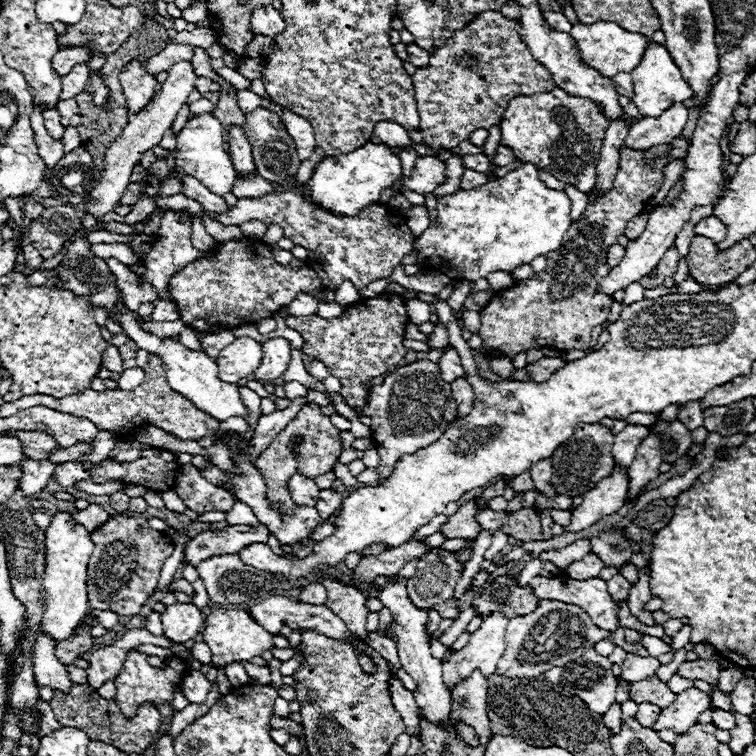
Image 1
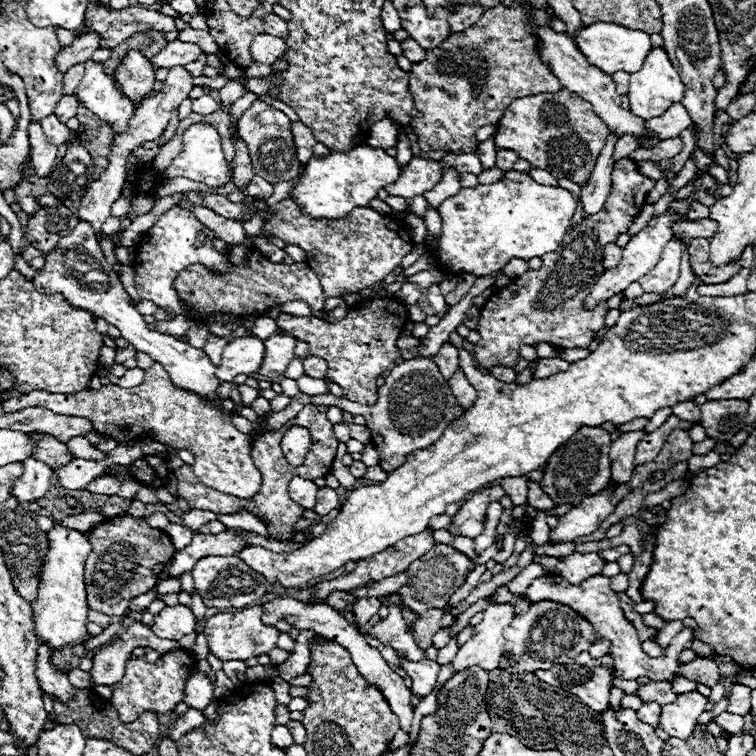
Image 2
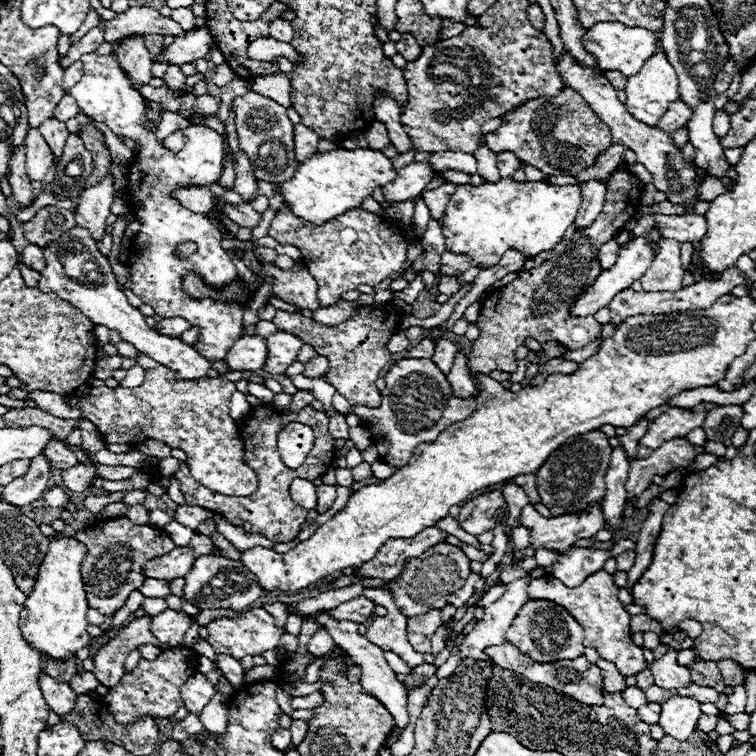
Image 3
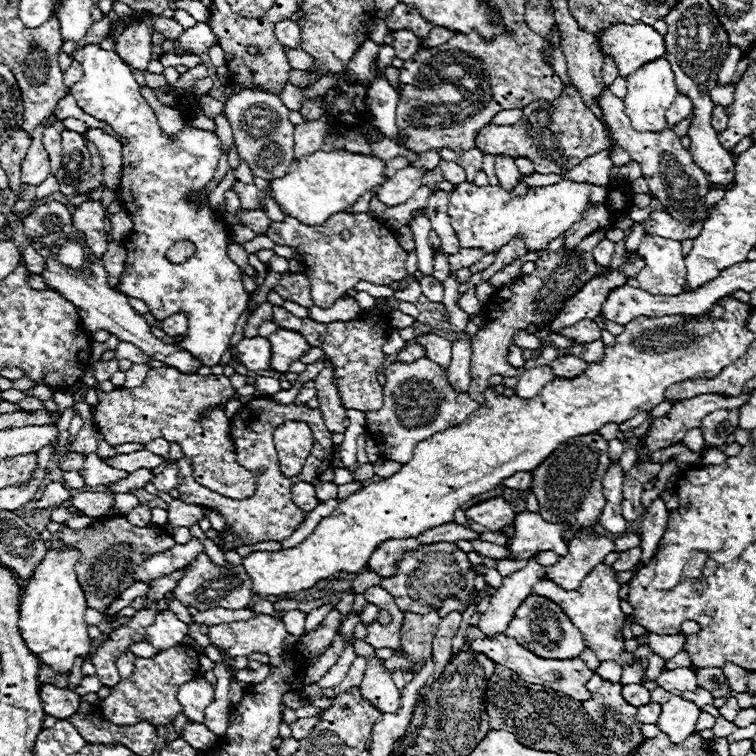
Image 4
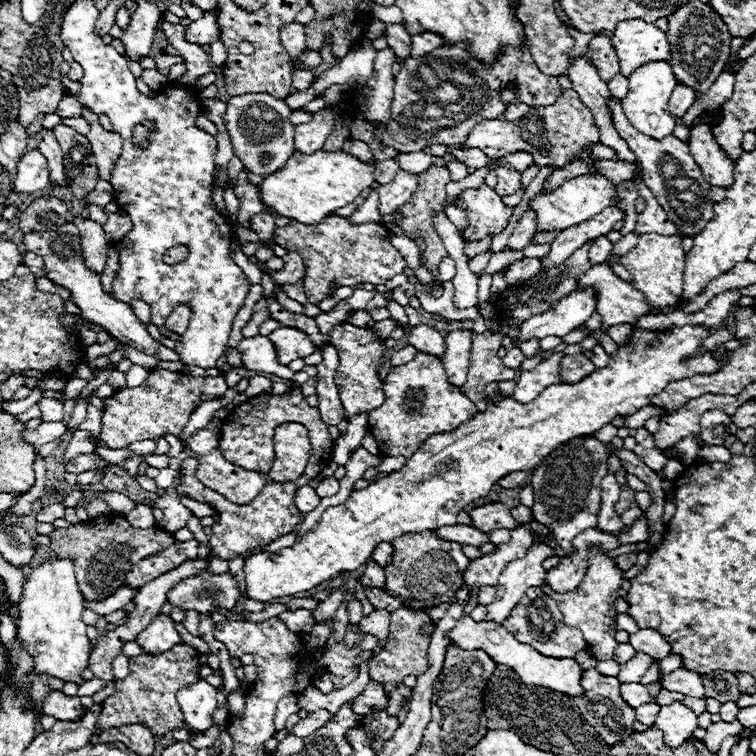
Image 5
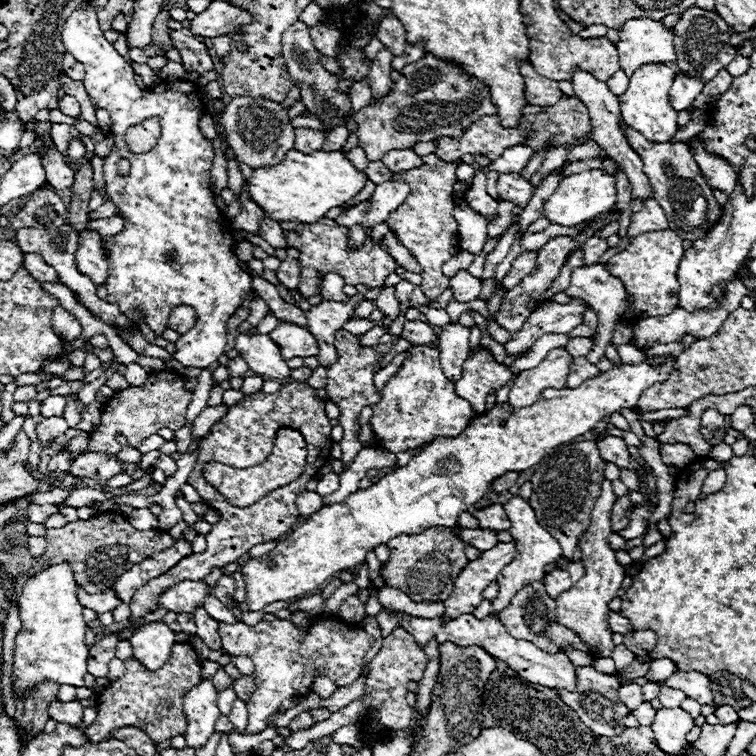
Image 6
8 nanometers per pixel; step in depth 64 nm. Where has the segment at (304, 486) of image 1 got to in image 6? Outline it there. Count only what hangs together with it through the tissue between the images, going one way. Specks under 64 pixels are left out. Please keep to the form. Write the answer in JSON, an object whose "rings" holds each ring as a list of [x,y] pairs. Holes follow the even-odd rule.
{"rings":[[[304,490],[298,494],[296,498],[296,506],[298,506],[298,512],[302,516],[312,516],[314,512],[318,512],[322,508],[322,498],[316,494],[316,492],[310,492],[310,490]]]}

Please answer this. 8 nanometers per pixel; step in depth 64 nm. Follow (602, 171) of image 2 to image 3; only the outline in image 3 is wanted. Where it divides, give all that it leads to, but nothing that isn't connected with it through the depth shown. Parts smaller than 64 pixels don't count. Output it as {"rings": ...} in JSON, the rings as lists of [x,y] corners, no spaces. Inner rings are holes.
{"rings":[[[588,180],[580,184],[580,190],[582,190],[582,204],[576,216],[578,230],[584,228],[586,224],[592,224],[592,220],[596,220],[596,216],[600,214],[606,200],[606,182]]]}

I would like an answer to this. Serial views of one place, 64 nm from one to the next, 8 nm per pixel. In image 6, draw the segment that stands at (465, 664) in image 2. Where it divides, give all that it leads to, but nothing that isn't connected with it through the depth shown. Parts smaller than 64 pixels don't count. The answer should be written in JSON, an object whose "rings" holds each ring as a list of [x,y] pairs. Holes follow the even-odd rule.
{"rings":[[[514,496],[506,506],[506,514],[512,522],[512,528],[510,528],[510,534],[512,538],[518,542],[518,554],[514,556],[514,560],[510,564],[504,566],[504,572],[500,572],[498,576],[498,596],[492,600],[492,614],[498,616],[508,604],[510,600],[526,586],[526,584],[532,584],[532,582],[538,582],[546,576],[544,572],[544,566],[558,560],[562,556],[562,550],[558,546],[558,542],[536,522],[536,514],[532,510],[532,506],[528,502],[524,502],[520,496]]]}

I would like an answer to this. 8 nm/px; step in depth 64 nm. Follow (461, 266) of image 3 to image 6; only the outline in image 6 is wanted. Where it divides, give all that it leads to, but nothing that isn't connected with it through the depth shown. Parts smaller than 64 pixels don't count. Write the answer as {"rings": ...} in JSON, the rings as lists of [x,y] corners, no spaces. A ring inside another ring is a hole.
{"rings":[[[500,200],[496,218],[488,224],[487,239],[502,234],[511,222],[511,214],[515,205],[512,202]]]}

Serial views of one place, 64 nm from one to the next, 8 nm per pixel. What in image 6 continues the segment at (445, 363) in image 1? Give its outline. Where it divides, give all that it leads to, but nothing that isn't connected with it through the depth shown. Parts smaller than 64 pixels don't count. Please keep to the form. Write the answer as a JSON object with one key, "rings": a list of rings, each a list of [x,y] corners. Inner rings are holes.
{"rings":[[[406,322],[404,330],[402,330],[402,338],[408,340],[410,344],[416,344],[416,346],[432,346],[432,348],[438,348],[438,336],[436,332],[432,330],[430,324],[426,322]]]}

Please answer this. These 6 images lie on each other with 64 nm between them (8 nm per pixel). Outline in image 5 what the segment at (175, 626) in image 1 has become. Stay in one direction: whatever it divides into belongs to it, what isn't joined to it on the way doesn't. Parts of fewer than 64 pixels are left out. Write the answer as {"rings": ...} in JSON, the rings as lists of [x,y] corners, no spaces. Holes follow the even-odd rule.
{"rings":[[[158,614],[152,624],[148,624],[144,632],[140,632],[140,638],[136,638],[136,642],[150,654],[160,654],[176,644],[182,644],[182,638],[176,630],[176,622],[168,614]]]}

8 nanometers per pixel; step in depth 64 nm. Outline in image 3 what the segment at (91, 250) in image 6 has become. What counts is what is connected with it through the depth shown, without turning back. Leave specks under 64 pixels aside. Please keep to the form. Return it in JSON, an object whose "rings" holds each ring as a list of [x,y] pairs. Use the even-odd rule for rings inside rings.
{"rings":[[[106,174],[106,178],[92,188],[86,188],[80,194],[80,204],[76,206],[76,224],[90,230],[94,240],[104,236],[106,218],[110,216],[110,206],[114,202],[114,176]]]}

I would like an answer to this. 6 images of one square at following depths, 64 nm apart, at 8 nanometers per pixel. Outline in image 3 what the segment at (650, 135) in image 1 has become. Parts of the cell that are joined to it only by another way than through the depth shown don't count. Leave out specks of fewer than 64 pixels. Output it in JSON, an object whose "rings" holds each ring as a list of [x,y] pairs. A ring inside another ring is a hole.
{"rings":[[[676,100],[676,104],[672,104],[672,108],[668,108],[666,114],[660,118],[656,128],[668,134],[674,134],[676,130],[684,128],[690,122],[690,116],[692,116],[692,110],[682,100]],[[612,144],[606,152],[602,152],[598,158],[596,158],[596,162],[594,162],[594,166],[592,168],[588,168],[586,172],[580,172],[580,176],[578,176],[578,182],[584,182],[584,180],[590,180],[590,178],[608,178],[610,174],[612,174],[612,170],[620,164],[620,160],[622,160],[622,156],[624,156],[624,152],[626,152],[628,148],[624,148],[624,146],[620,146],[620,144]]]}

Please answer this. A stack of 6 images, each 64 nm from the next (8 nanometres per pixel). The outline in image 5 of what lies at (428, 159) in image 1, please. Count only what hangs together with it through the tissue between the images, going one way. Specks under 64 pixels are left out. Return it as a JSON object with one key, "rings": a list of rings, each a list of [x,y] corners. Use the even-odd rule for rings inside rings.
{"rings":[[[398,170],[396,178],[390,184],[380,184],[378,186],[378,194],[380,194],[380,212],[382,214],[390,214],[396,208],[400,208],[402,204],[406,204],[414,190],[416,190],[418,182],[416,182],[416,174]]]}

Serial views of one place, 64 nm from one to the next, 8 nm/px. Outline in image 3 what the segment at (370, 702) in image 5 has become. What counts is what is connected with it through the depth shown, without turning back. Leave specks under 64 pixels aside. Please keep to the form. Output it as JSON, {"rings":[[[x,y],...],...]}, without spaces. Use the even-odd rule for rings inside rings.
{"rings":[[[322,610],[318,611],[316,617],[314,618],[319,629],[326,629],[328,633],[332,636],[334,642],[339,645],[350,658],[356,666],[360,666],[362,670],[362,686],[366,692],[374,694],[386,708],[388,712],[394,716],[398,728],[406,728],[410,718],[408,718],[408,708],[406,708],[406,686],[396,678],[396,672],[388,666],[386,658],[384,658],[384,650],[378,648],[378,646],[369,642],[365,636],[358,634],[358,624],[350,622],[350,620],[342,620],[342,622],[333,622],[333,617],[328,613],[328,611]]]}

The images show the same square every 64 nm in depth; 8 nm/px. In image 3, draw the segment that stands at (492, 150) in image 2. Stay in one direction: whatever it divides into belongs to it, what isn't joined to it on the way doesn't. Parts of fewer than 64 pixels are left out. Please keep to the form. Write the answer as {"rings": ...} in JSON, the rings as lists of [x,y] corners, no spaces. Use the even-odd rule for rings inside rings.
{"rings":[[[484,142],[478,146],[478,152],[474,154],[478,160],[478,174],[484,176],[490,182],[500,180],[498,168],[496,168],[496,152],[492,152]]]}

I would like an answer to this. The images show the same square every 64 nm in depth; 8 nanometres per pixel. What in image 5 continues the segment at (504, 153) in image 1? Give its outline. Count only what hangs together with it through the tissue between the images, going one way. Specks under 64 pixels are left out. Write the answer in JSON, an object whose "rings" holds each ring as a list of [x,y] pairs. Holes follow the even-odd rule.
{"rings":[[[498,166],[496,168],[496,176],[498,176],[498,184],[496,184],[496,192],[500,196],[508,196],[514,194],[522,182],[520,182],[520,172],[514,170],[512,166]]]}

